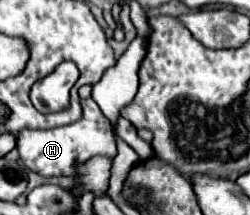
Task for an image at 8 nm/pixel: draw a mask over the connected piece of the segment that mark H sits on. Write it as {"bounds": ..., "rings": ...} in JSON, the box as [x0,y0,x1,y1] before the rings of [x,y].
{"bounds":[18,98,116,176],"rings":[[[92,98],[82,102],[82,110],[82,120],[70,126],[52,130],[24,130],[18,134],[18,152],[28,170],[40,176],[74,176],[74,166],[90,160],[92,156],[116,156],[116,142],[112,136],[110,120],[102,114]]]}

